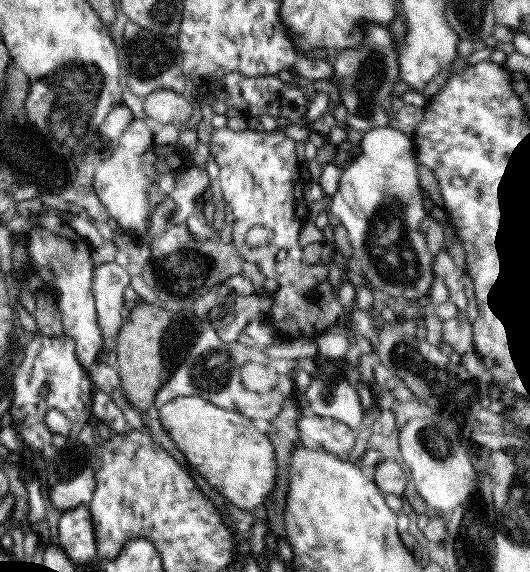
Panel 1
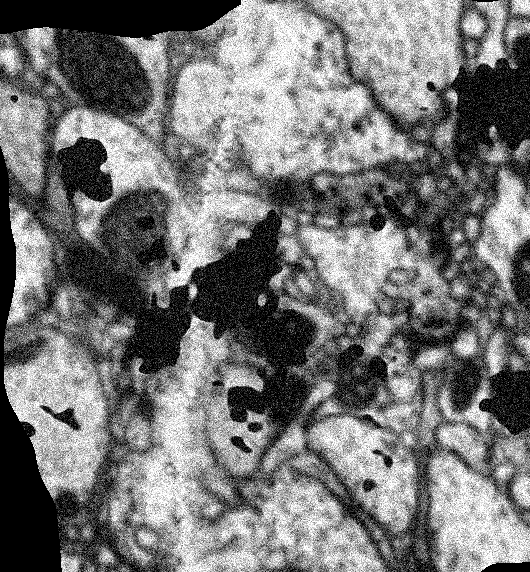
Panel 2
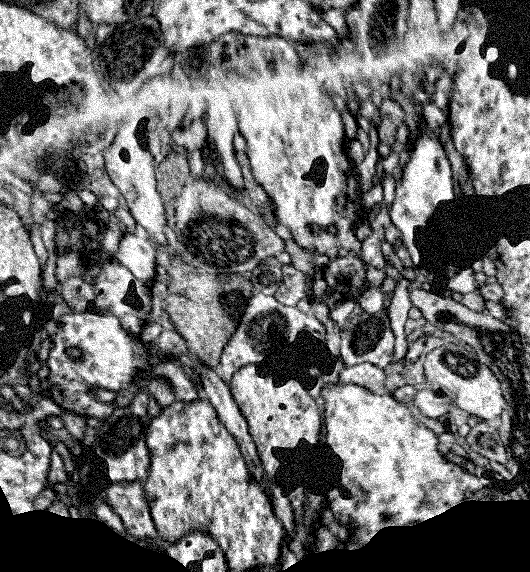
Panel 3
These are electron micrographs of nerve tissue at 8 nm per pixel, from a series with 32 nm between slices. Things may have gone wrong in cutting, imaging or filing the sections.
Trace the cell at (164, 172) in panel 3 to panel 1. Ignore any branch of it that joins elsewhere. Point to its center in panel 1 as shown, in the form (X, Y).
(161, 216)

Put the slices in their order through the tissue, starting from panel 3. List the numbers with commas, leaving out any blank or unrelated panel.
3, 2, 1

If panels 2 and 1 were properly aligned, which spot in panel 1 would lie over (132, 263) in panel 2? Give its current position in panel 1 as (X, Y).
(68, 148)

